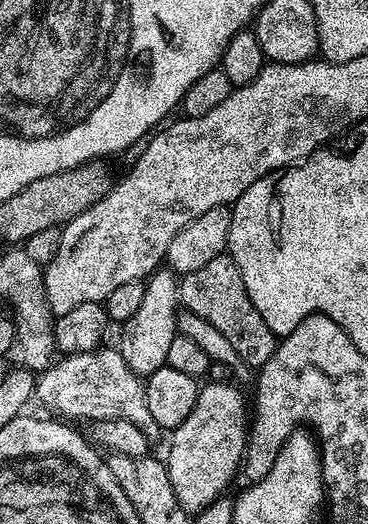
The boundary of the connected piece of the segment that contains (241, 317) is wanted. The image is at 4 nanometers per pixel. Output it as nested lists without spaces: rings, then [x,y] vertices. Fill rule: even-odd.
[[[230,254],[213,257],[213,261],[202,269],[193,269],[193,273],[182,276],[179,279],[179,302],[186,310],[197,313],[197,317],[205,317],[213,329],[218,329],[228,339],[229,345],[237,349],[248,368],[263,367],[275,352],[277,336],[271,332],[269,325],[265,325],[253,301],[249,301],[245,281],[241,281],[241,273]]]

